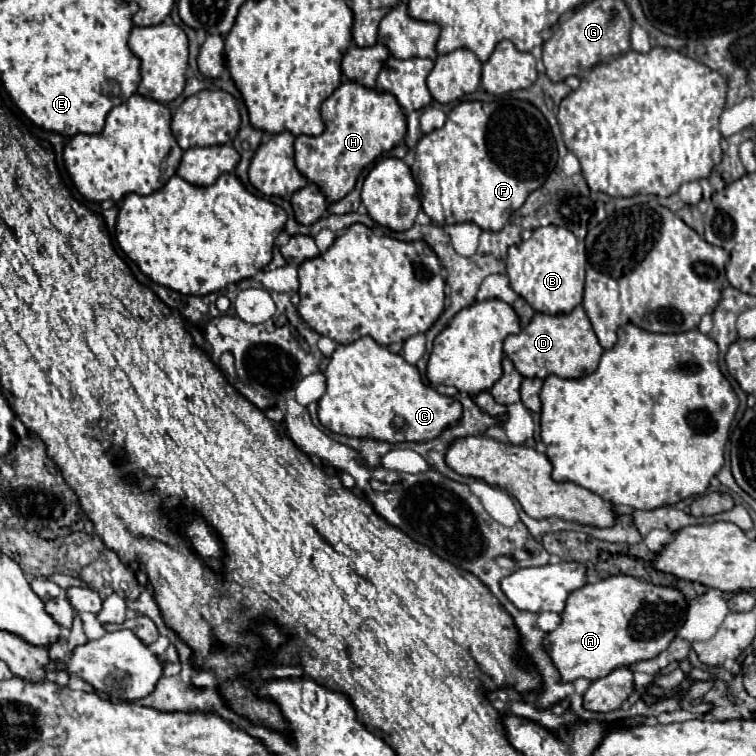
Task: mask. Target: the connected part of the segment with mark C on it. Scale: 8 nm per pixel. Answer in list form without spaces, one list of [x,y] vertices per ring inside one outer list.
[[[363,336],[347,346],[337,346],[323,374],[327,378],[327,392],[319,400],[319,420],[325,428],[343,436],[373,438],[389,444],[427,442],[437,438],[447,426],[455,426],[459,416],[463,416],[463,406],[457,398],[439,394],[435,388],[423,384],[417,366],[407,364],[403,356],[379,346],[371,336]]]

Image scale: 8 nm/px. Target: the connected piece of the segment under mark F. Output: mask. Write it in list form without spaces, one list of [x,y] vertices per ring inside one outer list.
[[[513,96],[497,102],[459,102],[449,112],[443,128],[425,134],[417,142],[415,150],[417,156],[411,172],[419,184],[423,212],[431,222],[439,226],[475,222],[483,230],[491,232],[497,232],[507,224],[511,212],[515,212],[533,190],[543,186],[557,164],[557,148],[545,116],[531,102],[517,100]]]

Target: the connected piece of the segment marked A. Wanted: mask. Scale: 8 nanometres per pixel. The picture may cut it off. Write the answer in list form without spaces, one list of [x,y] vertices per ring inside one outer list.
[[[609,576],[597,584],[585,584],[583,588],[571,592],[567,598],[567,606],[561,614],[561,624],[557,630],[549,632],[545,638],[545,648],[557,666],[563,682],[573,682],[577,678],[597,680],[607,676],[611,670],[619,666],[629,666],[639,660],[649,660],[667,650],[671,640],[677,636],[683,620],[687,618],[687,600],[679,588],[671,586],[655,586],[643,582],[633,576]]]

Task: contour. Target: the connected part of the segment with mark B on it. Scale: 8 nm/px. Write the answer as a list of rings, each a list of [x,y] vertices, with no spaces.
[[[545,226],[545,228],[535,228],[531,238],[515,244],[509,248],[507,254],[507,276],[511,282],[511,288],[527,300],[527,304],[543,314],[567,314],[571,312],[577,304],[583,300],[585,274],[586,274],[586,250],[584,241],[573,236],[571,230],[563,226]]]

